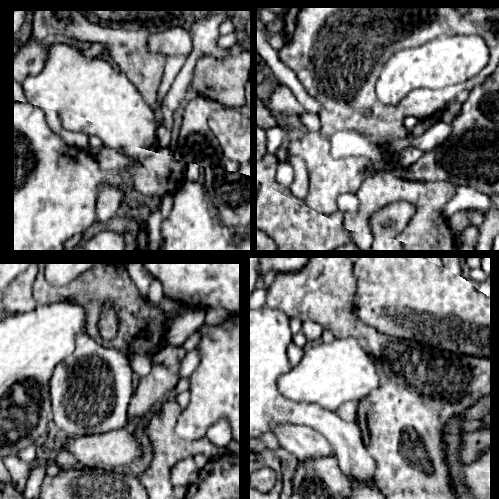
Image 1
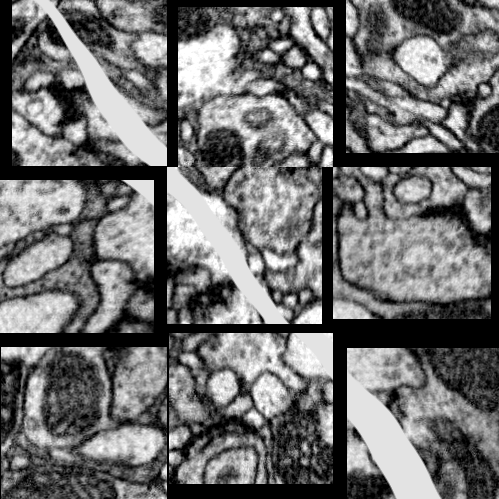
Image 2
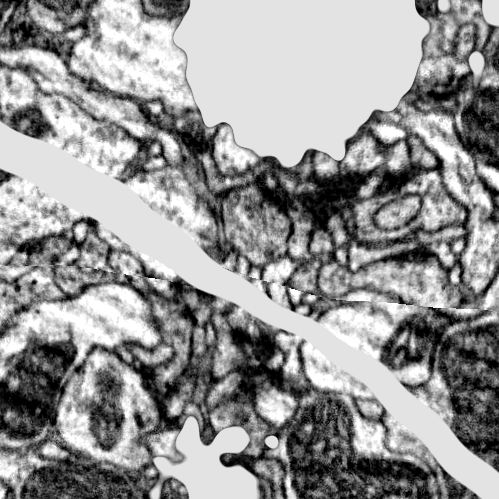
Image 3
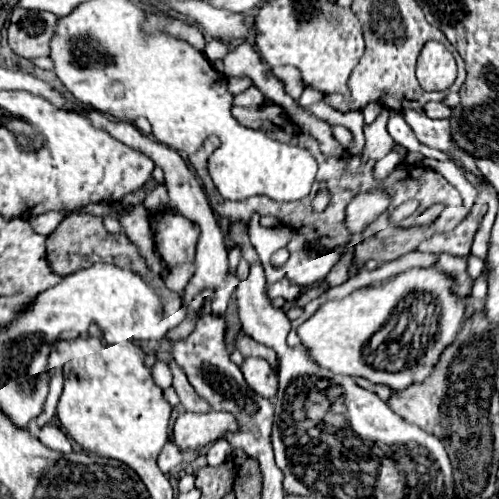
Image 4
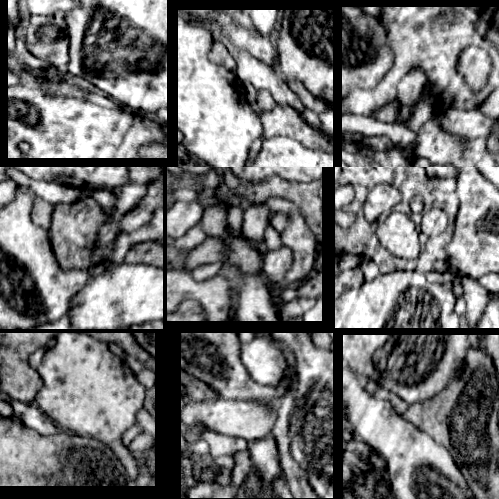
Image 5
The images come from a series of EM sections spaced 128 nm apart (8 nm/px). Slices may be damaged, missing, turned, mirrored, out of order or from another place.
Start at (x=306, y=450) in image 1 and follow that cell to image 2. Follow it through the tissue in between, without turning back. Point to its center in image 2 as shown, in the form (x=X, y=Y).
(x=270, y=397)

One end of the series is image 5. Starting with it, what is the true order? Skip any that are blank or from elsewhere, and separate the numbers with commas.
5, 4, 3, 2, 1

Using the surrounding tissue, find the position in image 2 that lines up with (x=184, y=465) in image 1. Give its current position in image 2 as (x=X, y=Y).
(x=181, y=428)

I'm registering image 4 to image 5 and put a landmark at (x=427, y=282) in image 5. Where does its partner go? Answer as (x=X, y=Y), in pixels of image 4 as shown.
(x=443, y=273)

